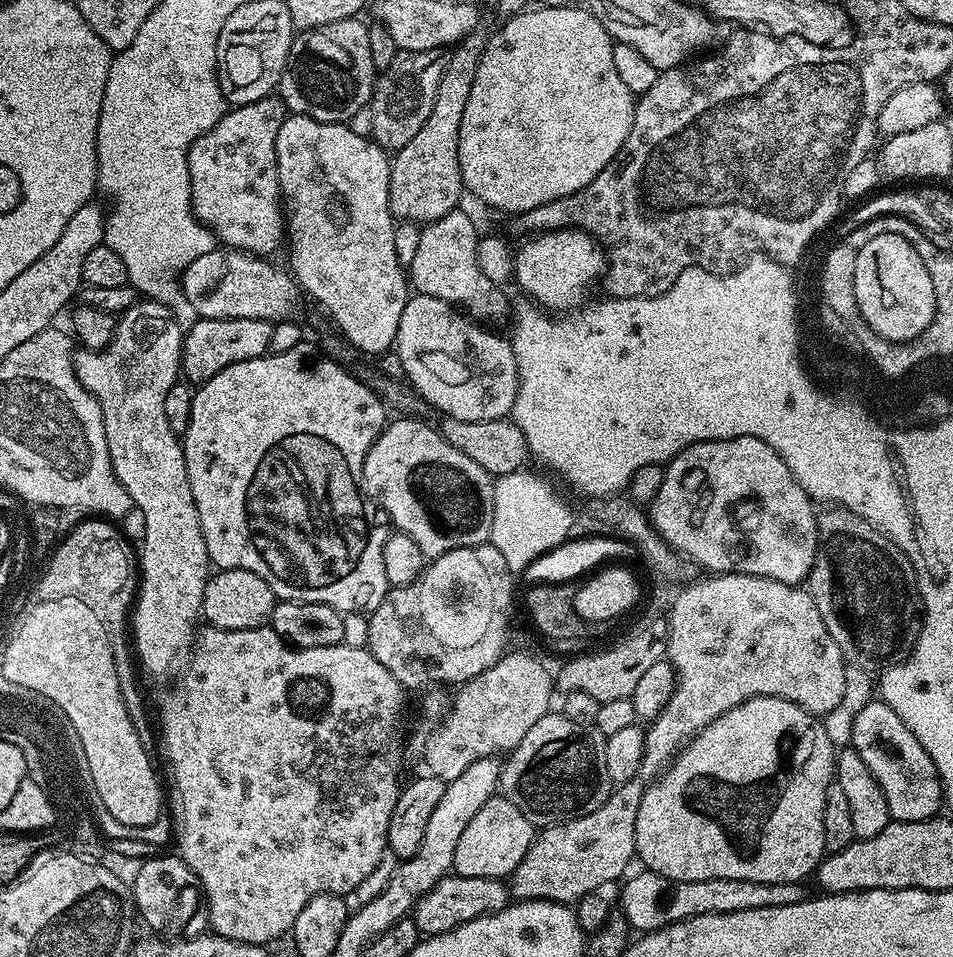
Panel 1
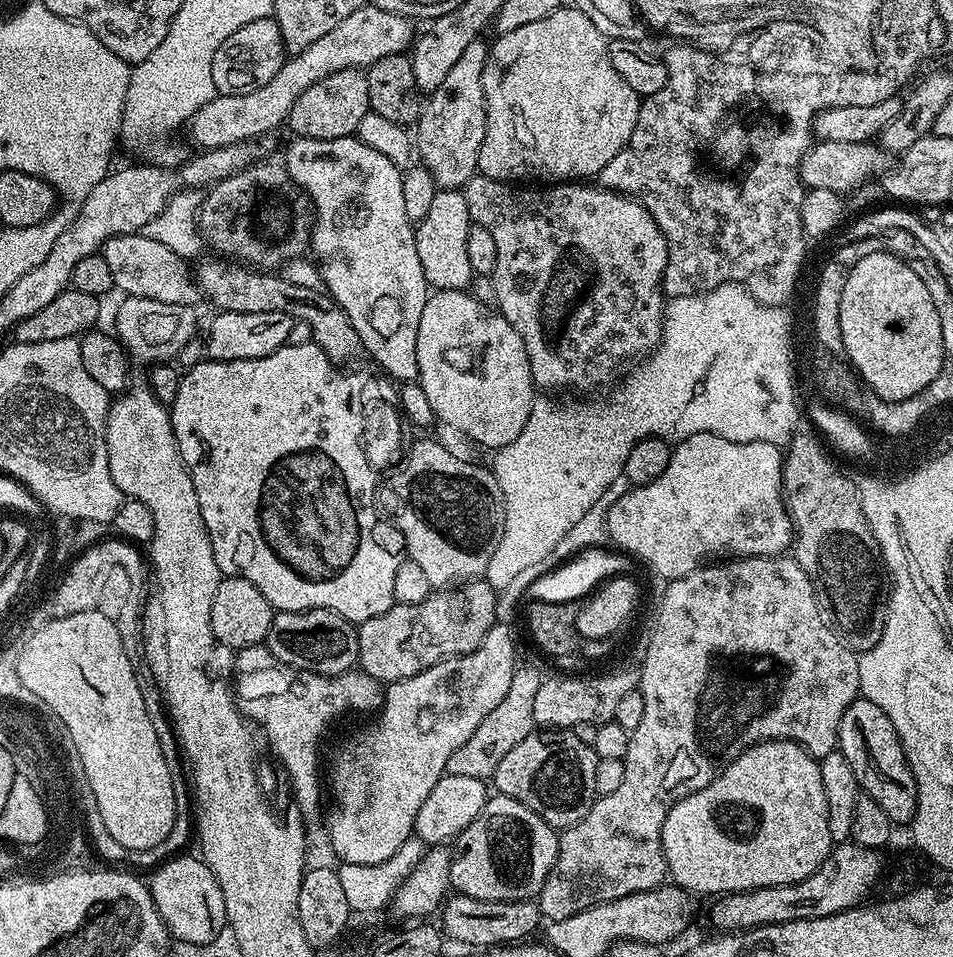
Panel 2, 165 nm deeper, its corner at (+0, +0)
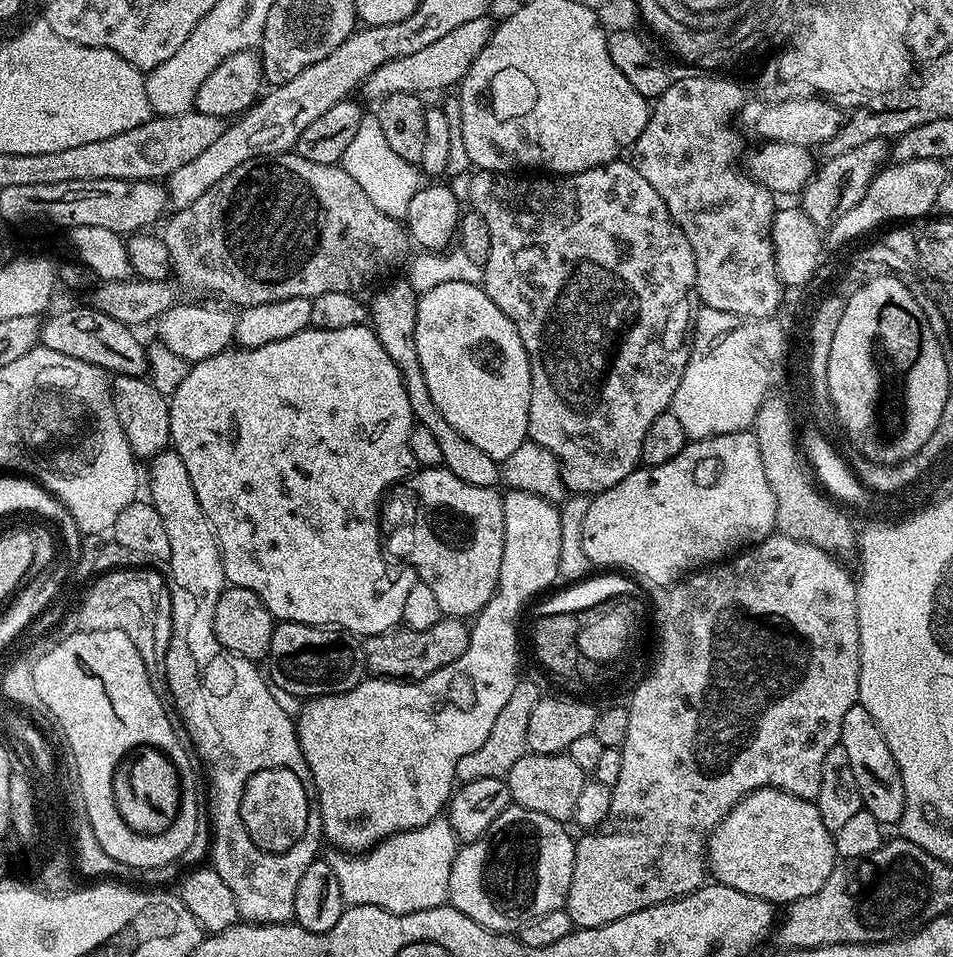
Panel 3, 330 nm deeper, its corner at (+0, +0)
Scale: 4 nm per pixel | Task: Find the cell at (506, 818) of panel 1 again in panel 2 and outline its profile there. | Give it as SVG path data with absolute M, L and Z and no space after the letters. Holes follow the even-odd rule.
M489 795L482 814L454 841L450 878L459 895L490 902L530 900L539 897L556 861L560 838L534 810L509 796Z

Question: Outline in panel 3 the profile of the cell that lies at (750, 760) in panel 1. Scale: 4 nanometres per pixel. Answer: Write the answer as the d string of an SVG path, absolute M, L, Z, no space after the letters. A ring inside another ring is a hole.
M756 788L754 791L746 793L742 799L730 809L723 822L714 829L708 838L706 868L710 873L711 879L717 884L725 884L734 890L742 890L742 894L754 894L754 898L769 900L774 906L787 906L793 904L796 900L801 900L810 894L814 894L818 890L822 890L826 878L830 878L830 874L836 869L837 863L838 857L836 855L834 833L828 829L826 822L822 822L822 814L816 809L815 803L811 800L798 798L794 794L782 791L780 788Z

